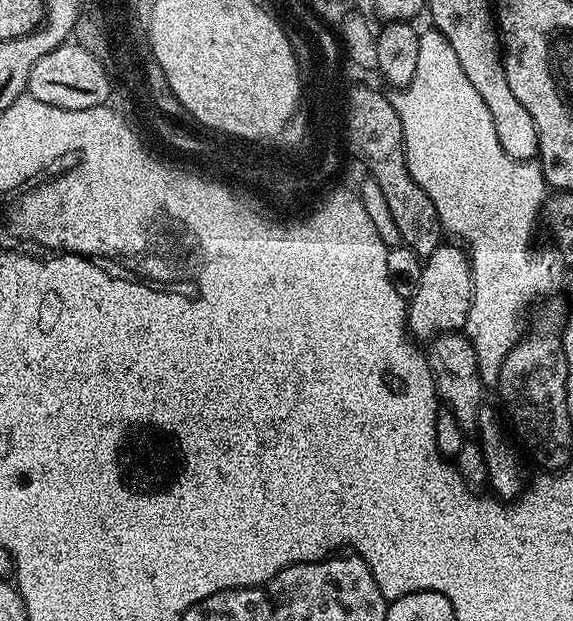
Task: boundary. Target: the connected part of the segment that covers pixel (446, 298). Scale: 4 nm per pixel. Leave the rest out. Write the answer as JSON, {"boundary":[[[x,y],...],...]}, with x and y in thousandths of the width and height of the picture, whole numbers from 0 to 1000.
{"boundary":[[[775,390],[766,399],[754,403],[754,409],[742,414],[736,427],[733,461],[726,461],[726,473],[712,485],[712,527],[717,543],[749,551],[773,535],[812,530],[825,472],[827,449],[815,401],[792,390]]]}

